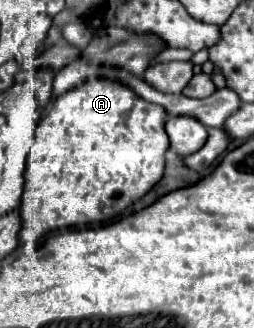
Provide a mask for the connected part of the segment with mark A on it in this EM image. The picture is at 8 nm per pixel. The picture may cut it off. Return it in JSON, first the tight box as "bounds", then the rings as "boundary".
{"bounds":[20,77,170,243],"boundary":[[[104,77],[90,79],[86,85],[54,99],[52,111],[36,127],[36,139],[26,163],[26,189],[20,205],[24,219],[22,243],[40,239],[46,229],[106,221],[142,197],[164,173],[164,153],[170,145],[164,131],[166,119],[160,105],[150,105],[124,83]]]}

